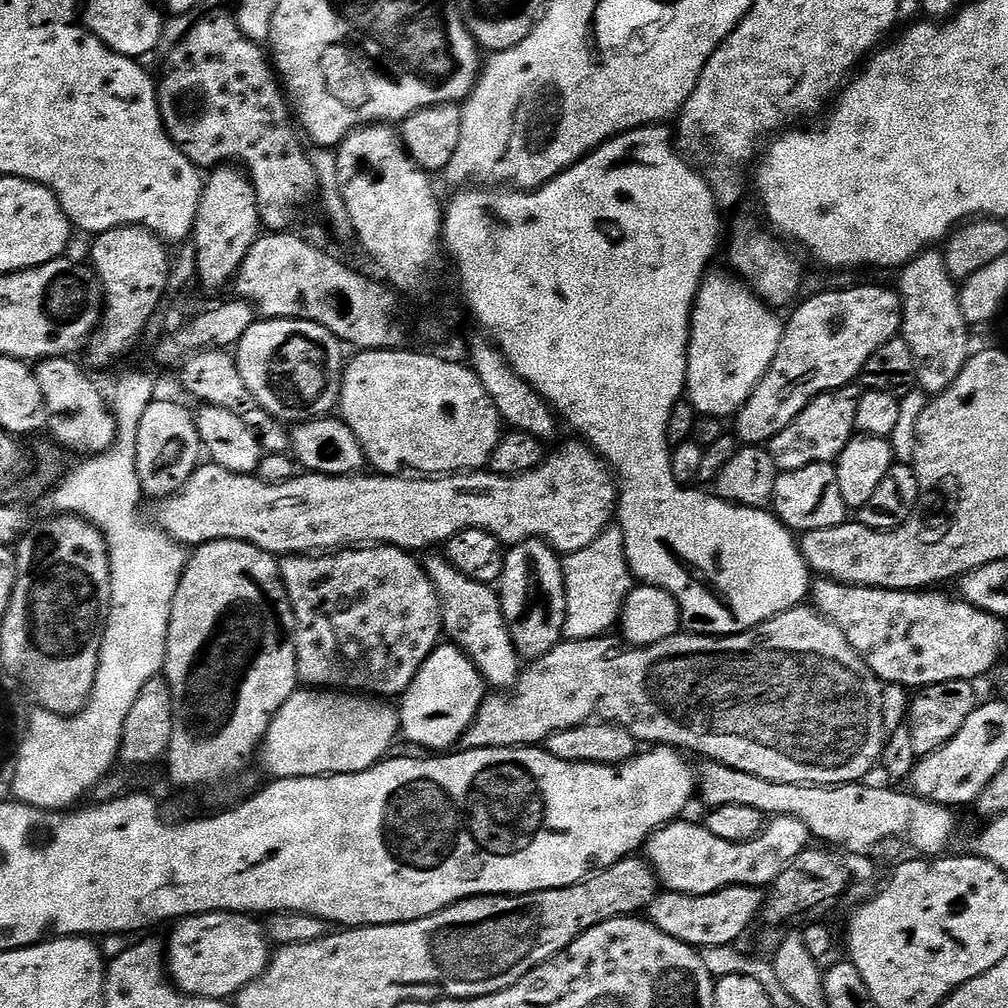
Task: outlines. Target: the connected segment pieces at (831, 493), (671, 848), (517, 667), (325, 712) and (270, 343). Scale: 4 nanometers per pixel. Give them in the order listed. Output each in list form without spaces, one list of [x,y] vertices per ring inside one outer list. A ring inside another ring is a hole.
[[[835,463],[811,464],[802,466],[802,470],[780,472],[774,482],[770,508],[775,516],[796,534],[842,526],[850,516],[850,509],[846,502],[842,502],[842,489],[838,486]]]
[[[789,816],[769,819],[760,835],[746,842],[722,842],[703,823],[691,824],[684,819],[677,818],[656,829],[646,845],[646,859],[655,870],[656,879],[670,892],[705,896],[730,886],[767,889],[810,844],[808,827]]]
[[[442,554],[423,557],[424,573],[430,578],[440,599],[440,622],[445,637],[474,662],[485,685],[492,690],[511,690],[522,671],[522,657],[512,645],[510,630],[504,621],[499,591],[491,584],[474,582],[454,570]]]
[[[299,689],[268,727],[260,759],[275,779],[360,773],[382,760],[400,734],[399,711],[385,701],[350,692]]]
[[[260,318],[250,326],[250,330],[246,330],[246,334],[242,334],[240,343],[235,345],[234,355],[238,374],[242,374],[242,382],[246,382],[246,390],[254,394],[257,402],[275,420],[295,426],[301,420],[319,420],[337,407],[340,399],[340,377],[344,375],[346,363],[343,350],[345,351],[342,341],[337,336],[309,320]]]

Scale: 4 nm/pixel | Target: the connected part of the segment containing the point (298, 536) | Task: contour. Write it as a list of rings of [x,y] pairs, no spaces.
[[[571,439],[566,441],[557,452],[549,451],[545,455],[544,460],[534,470],[530,470],[521,476],[499,476],[490,470],[454,472],[438,476],[427,474],[417,476],[412,474],[397,474],[394,476],[385,476],[383,474],[371,474],[372,476],[364,476],[365,474],[357,474],[355,476],[297,474],[294,479],[287,480],[281,484],[268,484],[255,474],[251,476],[234,474],[230,470],[222,470],[222,466],[211,462],[204,462],[197,466],[194,474],[180,487],[178,492],[175,492],[173,496],[165,496],[159,501],[160,509],[156,512],[155,523],[167,536],[172,536],[179,544],[185,546],[208,544],[211,540],[241,540],[247,544],[258,546],[263,552],[270,552],[277,558],[293,554],[323,554],[329,550],[343,550],[349,546],[375,546],[378,544],[391,544],[393,548],[417,550],[416,548],[428,548],[431,544],[436,544],[436,546],[443,545],[444,541],[448,540],[451,536],[467,528],[486,530],[490,534],[494,534],[494,538],[498,538],[500,543],[505,546],[521,544],[523,540],[531,538],[534,540],[545,540],[547,544],[551,544],[557,553],[560,554],[577,552],[586,546],[590,546],[590,542],[594,542],[594,538],[602,535],[604,529],[613,523],[614,513],[618,508],[618,484],[608,465],[597,456],[594,449],[579,439]]]

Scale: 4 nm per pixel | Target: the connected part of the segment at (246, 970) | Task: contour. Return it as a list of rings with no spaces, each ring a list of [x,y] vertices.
[[[243,912],[185,916],[166,940],[166,971],[185,996],[227,1001],[268,969],[270,941],[263,923]]]

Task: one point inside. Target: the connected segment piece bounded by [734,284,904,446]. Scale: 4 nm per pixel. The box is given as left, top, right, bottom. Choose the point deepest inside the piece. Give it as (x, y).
(826, 343)

